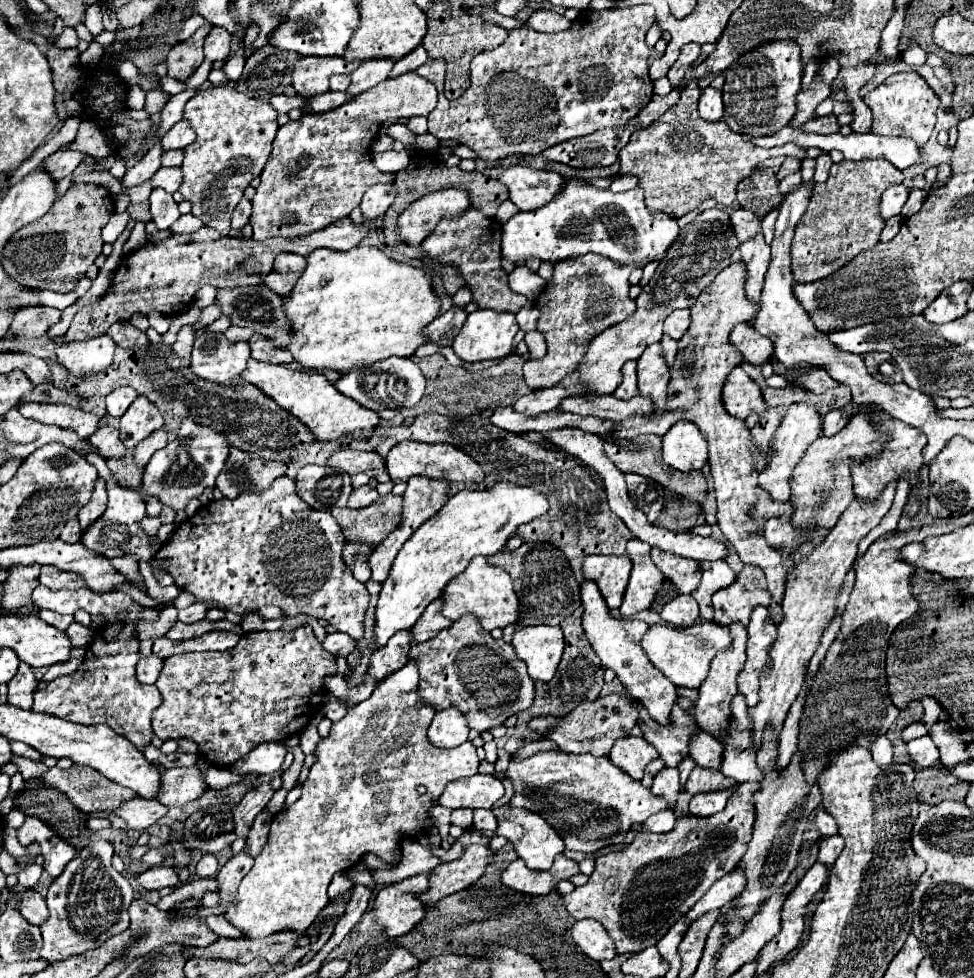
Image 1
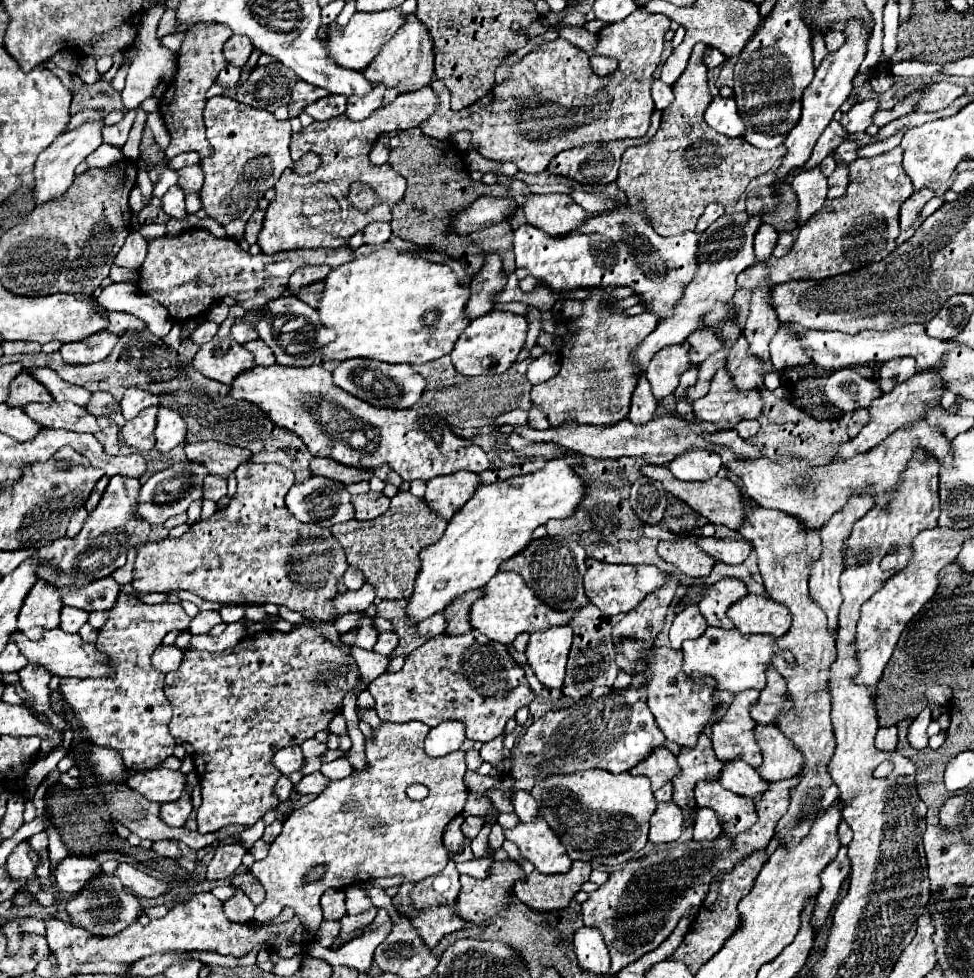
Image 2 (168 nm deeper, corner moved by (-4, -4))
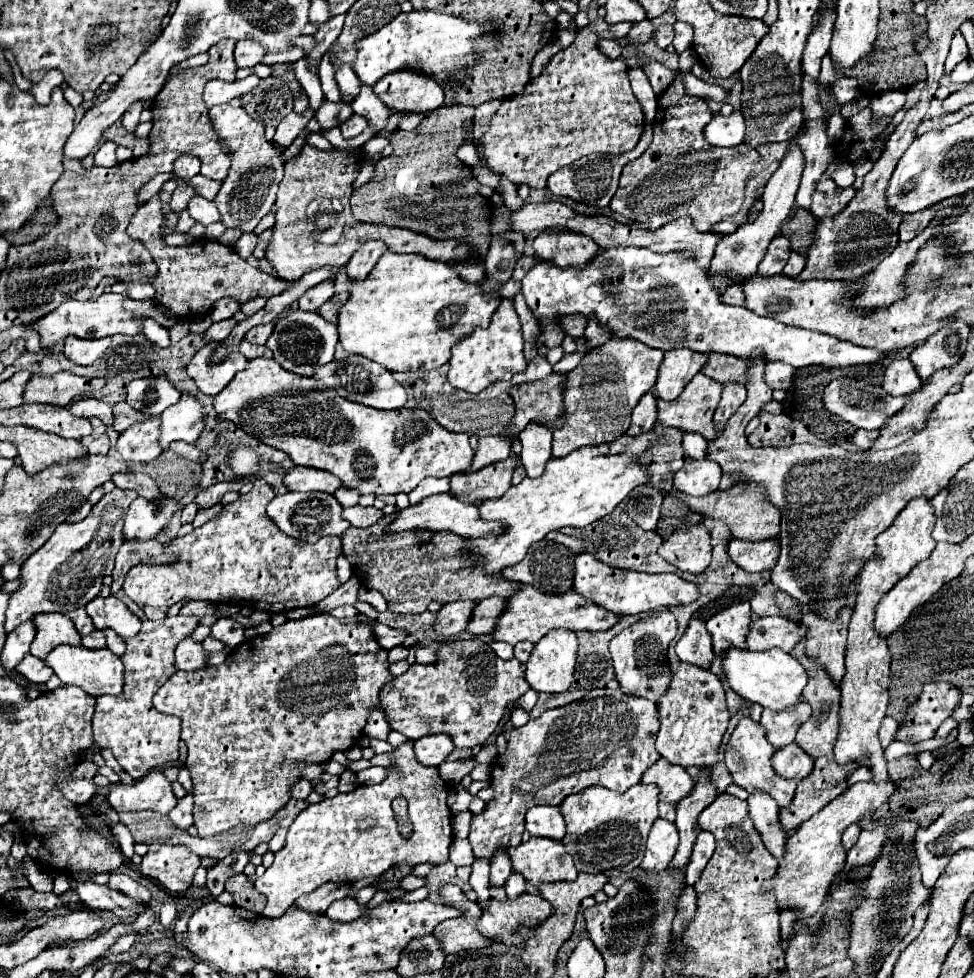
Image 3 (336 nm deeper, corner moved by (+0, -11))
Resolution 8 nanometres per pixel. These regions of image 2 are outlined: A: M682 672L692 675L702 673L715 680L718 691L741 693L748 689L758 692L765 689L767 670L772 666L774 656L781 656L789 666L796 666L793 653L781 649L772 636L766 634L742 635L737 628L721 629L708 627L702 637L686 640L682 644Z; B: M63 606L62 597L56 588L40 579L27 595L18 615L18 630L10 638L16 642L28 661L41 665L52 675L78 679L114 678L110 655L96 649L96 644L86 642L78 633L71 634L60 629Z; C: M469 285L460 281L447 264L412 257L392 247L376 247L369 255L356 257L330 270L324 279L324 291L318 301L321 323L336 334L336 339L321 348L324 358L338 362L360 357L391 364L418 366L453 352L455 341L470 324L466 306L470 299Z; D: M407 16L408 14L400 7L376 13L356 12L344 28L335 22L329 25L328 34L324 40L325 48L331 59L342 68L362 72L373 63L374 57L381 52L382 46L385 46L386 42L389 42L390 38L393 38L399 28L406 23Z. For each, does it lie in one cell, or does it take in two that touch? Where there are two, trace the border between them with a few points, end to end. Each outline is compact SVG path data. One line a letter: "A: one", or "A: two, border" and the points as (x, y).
A: one
B: two, border (59, 628), (50, 628), (38, 640), (33, 640), (18, 630)
C: one
D: one

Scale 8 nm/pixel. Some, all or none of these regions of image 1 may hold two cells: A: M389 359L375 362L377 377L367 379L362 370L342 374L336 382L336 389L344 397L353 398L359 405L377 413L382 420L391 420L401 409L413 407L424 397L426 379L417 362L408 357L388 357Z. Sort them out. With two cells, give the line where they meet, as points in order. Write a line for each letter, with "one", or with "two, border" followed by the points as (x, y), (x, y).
A: one

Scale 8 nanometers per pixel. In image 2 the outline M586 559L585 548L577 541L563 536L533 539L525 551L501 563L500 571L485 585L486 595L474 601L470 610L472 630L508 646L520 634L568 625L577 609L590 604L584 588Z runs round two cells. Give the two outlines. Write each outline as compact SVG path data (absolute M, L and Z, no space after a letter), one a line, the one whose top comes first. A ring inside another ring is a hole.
M546 536L533 539L525 551L502 562L500 570L519 573L525 584L550 608L572 612L590 604L584 588L586 559L585 548L577 541L563 536Z
M500 570L485 585L483 597L474 601L470 610L472 630L483 633L489 639L508 646L523 633L545 631L555 626L568 625L576 616L577 610L566 612L550 608L532 589L525 584L523 577L514 571Z

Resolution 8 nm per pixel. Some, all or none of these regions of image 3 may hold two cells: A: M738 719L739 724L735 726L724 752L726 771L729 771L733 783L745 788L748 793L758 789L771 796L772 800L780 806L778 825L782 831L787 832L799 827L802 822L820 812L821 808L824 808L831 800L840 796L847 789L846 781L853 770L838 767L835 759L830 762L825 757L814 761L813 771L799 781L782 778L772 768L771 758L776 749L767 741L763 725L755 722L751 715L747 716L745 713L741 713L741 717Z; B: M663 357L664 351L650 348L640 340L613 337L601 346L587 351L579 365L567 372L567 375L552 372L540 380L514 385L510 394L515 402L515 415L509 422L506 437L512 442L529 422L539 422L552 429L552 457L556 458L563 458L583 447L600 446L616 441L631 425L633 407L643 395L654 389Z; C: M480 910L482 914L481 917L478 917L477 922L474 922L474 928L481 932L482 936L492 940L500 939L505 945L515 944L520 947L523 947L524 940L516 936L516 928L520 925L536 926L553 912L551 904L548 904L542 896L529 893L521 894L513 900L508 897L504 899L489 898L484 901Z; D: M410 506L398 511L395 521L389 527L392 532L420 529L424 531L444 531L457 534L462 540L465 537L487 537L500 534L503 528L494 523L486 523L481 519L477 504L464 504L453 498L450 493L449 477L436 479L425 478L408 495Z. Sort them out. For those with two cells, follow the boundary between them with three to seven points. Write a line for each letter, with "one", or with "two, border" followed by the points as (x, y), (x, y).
A: two, border (798, 781), (792, 798), (787, 804), (780, 807)
B: two, border (565, 375), (561, 388), (561, 403), (563, 405), (561, 422), (551, 428)
C: one
D: two, border (449, 493), (433, 493), (426, 496), (419, 503), (411, 505)

